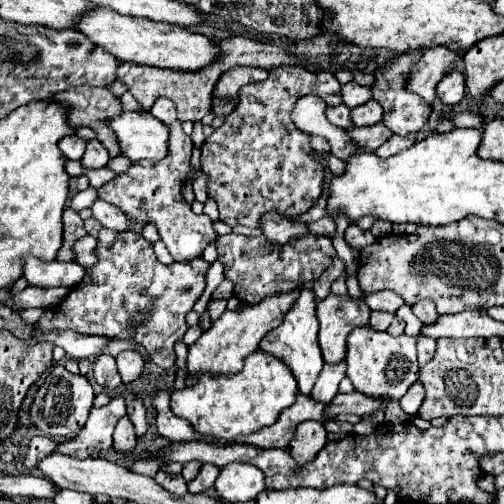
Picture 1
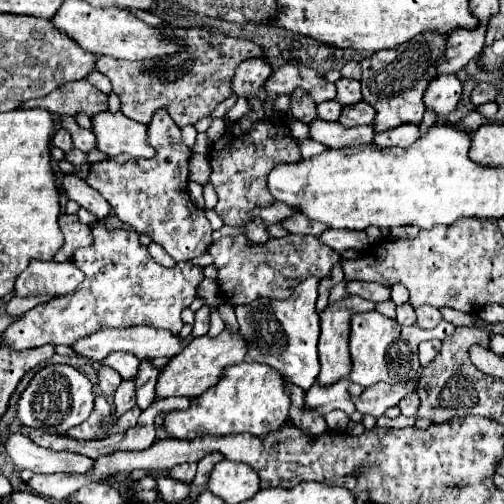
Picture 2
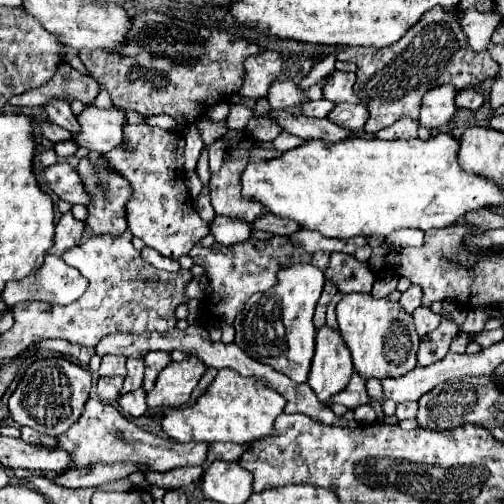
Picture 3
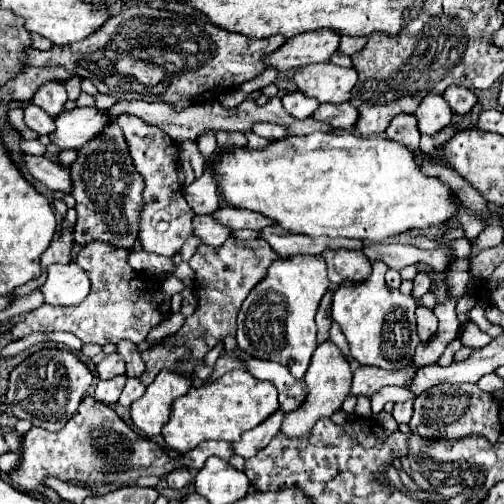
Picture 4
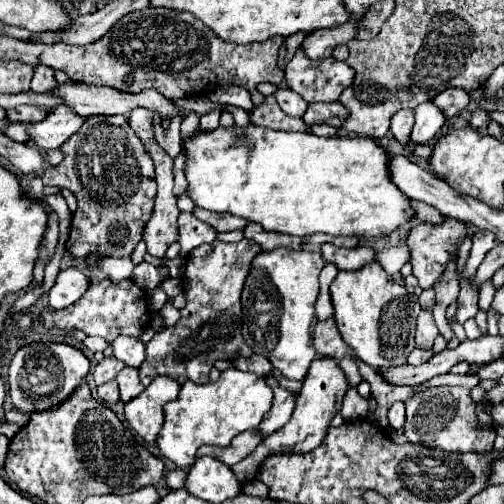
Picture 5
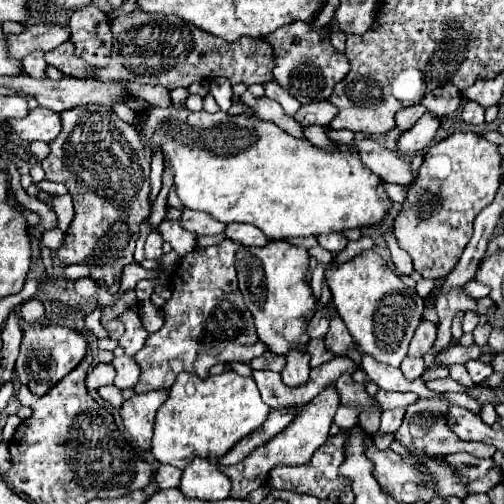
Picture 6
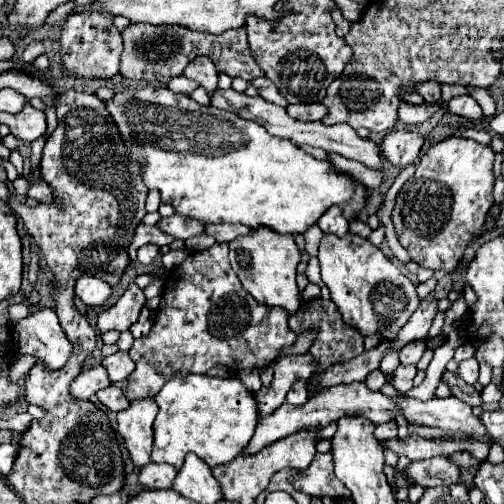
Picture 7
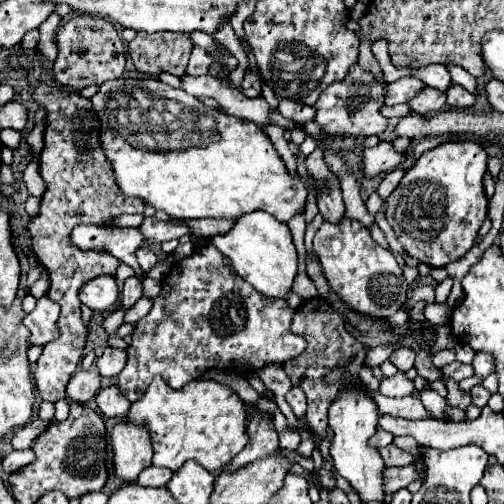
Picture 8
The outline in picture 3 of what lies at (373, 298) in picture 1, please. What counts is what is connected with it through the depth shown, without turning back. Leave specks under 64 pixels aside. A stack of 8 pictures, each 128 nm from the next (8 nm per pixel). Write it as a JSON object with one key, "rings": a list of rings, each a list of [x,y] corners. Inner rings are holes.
{"rings":[[[332,254],[328,272],[324,272],[328,280],[332,280],[342,294],[368,294],[374,286],[374,274],[368,270],[368,264],[358,262],[354,256]]]}

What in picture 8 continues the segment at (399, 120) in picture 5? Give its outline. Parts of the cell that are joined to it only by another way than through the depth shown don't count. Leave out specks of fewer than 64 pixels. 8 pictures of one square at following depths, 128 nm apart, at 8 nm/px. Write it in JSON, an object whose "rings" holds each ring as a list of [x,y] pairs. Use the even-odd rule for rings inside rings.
{"rings":[[[428,86],[424,88],[424,92],[420,92],[420,96],[414,96],[408,102],[408,106],[414,114],[420,114],[420,116],[426,116],[430,112],[440,112],[446,106],[446,94]]]}

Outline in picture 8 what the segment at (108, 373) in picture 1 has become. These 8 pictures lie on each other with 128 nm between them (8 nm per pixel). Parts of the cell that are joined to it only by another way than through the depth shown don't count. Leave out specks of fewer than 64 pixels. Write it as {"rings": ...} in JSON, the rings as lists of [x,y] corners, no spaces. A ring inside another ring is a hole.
{"rings":[[[118,386],[102,388],[98,392],[98,396],[96,396],[96,404],[106,416],[116,416],[116,418],[124,418],[128,414],[128,410],[130,410],[130,402],[124,400]]]}

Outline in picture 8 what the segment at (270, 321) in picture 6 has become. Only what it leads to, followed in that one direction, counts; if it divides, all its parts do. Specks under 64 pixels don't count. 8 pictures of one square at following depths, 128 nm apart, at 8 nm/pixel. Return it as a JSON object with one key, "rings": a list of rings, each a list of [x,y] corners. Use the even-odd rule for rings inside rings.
{"rings":[[[252,212],[242,216],[234,222],[234,228],[228,232],[228,236],[216,236],[212,238],[212,244],[232,260],[234,270],[262,296],[284,300],[292,290],[298,254],[288,226],[280,224],[274,216],[268,216],[266,212]],[[292,386],[288,390],[288,394],[286,394],[286,400],[288,400],[288,404],[292,406],[292,410],[294,410],[294,414],[298,418],[302,418],[306,414],[306,396],[304,396],[304,392],[300,388]]]}

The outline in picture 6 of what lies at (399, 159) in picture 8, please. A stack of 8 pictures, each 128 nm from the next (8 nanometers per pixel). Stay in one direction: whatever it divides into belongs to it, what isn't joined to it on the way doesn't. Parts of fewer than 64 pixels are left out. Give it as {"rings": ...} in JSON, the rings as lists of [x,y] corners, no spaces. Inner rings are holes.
{"rings":[[[426,112],[416,122],[416,126],[412,126],[408,132],[404,132],[400,136],[400,140],[398,140],[400,152],[404,152],[404,154],[416,154],[416,152],[424,150],[434,140],[434,134],[436,134],[438,126],[440,126],[438,116],[434,116],[432,112]]]}

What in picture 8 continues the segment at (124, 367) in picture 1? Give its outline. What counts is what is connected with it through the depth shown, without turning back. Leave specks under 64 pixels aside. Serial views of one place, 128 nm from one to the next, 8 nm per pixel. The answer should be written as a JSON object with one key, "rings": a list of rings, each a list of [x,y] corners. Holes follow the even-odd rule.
{"rings":[[[78,370],[72,374],[66,396],[78,404],[86,404],[90,398],[94,398],[102,388],[102,376],[96,370]]]}

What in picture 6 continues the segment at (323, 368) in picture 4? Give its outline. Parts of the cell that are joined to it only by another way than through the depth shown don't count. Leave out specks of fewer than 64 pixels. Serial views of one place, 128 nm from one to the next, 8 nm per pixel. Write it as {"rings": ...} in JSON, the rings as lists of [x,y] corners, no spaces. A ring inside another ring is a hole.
{"rings":[[[330,384],[326,386],[314,400],[310,400],[306,404],[304,410],[300,410],[296,414],[296,418],[280,432],[276,434],[276,438],[268,440],[266,444],[258,446],[252,454],[248,454],[240,464],[234,466],[220,466],[220,470],[230,476],[232,480],[232,498],[246,498],[252,490],[256,490],[258,486],[264,486],[268,472],[278,466],[278,464],[288,464],[288,466],[296,466],[296,464],[304,464],[308,462],[308,458],[324,444],[324,440],[328,438],[328,430],[332,424],[332,418],[336,414],[336,408],[340,406],[340,396],[338,390]],[[260,478],[260,484],[258,484]]]}

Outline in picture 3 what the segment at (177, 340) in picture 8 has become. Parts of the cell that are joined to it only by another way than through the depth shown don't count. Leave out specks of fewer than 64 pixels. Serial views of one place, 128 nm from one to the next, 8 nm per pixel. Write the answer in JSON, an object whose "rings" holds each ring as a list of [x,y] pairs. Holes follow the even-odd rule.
{"rings":[[[274,236],[270,240],[246,240],[240,244],[214,244],[210,248],[196,246],[192,248],[190,256],[196,264],[200,264],[206,270],[206,276],[210,278],[211,293],[208,295],[206,305],[216,320],[232,322],[234,316],[244,308],[246,300],[256,292],[270,290],[278,280],[274,278],[278,270],[294,266],[294,264],[314,264],[320,270],[328,268],[330,254],[328,252],[306,252],[302,246],[294,244],[288,236]],[[150,352],[150,354],[144,356],[144,364],[146,364],[146,374],[144,374],[142,388],[144,388],[144,392],[150,392],[154,388],[154,382],[158,378],[160,370],[170,364],[170,354],[166,354],[166,352]]]}

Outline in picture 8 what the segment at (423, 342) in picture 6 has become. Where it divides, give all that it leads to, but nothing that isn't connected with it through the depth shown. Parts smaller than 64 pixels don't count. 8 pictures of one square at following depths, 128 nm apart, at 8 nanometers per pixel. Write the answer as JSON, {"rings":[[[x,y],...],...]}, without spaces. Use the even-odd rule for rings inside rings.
{"rings":[[[398,348],[398,350],[390,356],[390,360],[394,362],[394,366],[396,366],[398,370],[402,370],[402,372],[406,372],[406,370],[410,370],[410,368],[414,366],[414,358],[416,358],[416,352],[414,352],[412,348]]]}

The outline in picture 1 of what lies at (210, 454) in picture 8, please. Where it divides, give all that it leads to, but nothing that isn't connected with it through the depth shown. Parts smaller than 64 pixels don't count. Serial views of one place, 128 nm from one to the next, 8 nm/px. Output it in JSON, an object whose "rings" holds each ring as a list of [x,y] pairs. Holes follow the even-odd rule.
{"rings":[[[256,350],[244,362],[244,370],[232,376],[212,376],[206,372],[192,388],[172,392],[172,412],[188,420],[198,432],[232,440],[240,434],[234,430],[260,430],[278,420],[280,412],[294,404],[298,396],[298,384],[292,370],[276,360],[276,356]],[[228,430],[228,432],[226,432]]]}

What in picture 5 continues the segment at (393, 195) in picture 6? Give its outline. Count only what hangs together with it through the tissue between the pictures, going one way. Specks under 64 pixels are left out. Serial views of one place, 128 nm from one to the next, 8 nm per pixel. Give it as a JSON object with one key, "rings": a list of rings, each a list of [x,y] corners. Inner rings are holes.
{"rings":[[[412,199],[411,206],[415,210],[415,217],[420,222],[430,222],[430,224],[442,224],[444,222],[444,216],[436,208],[432,208],[424,202]]]}

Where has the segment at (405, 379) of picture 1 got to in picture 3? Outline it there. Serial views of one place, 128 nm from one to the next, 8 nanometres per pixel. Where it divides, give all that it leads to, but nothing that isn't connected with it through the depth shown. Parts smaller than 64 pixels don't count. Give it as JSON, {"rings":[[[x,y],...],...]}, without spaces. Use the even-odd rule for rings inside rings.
{"rings":[[[344,296],[336,308],[340,334],[348,344],[354,360],[354,370],[362,378],[398,378],[416,368],[416,352],[420,336],[416,334],[412,316],[400,312],[398,302],[388,302],[388,298],[368,296]],[[468,310],[464,324],[460,324],[458,328],[460,328],[462,332],[482,332],[486,320],[488,320],[488,316],[486,316],[482,310]]]}

